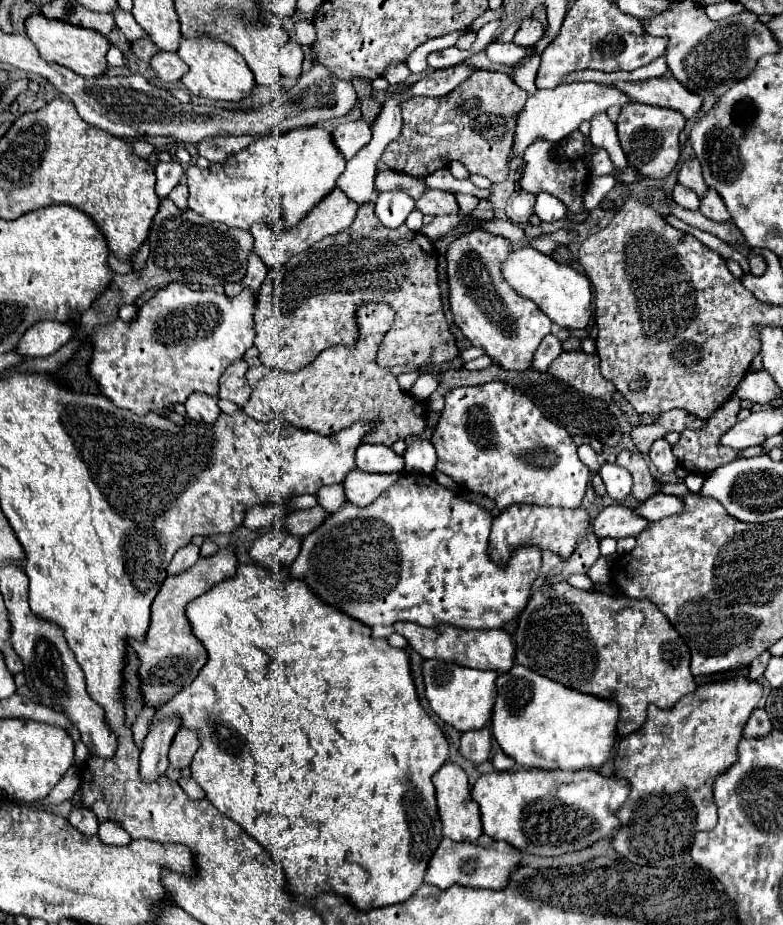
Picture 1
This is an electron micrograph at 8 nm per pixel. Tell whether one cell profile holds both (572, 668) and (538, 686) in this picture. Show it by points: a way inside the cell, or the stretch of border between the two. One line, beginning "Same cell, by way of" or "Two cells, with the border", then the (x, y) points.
Two cells, with the border (514, 664), (524, 665), (527, 669), (557, 681), (557, 683), (562, 683), (569, 687), (569, 689), (579, 691), (579, 693), (600, 697)

